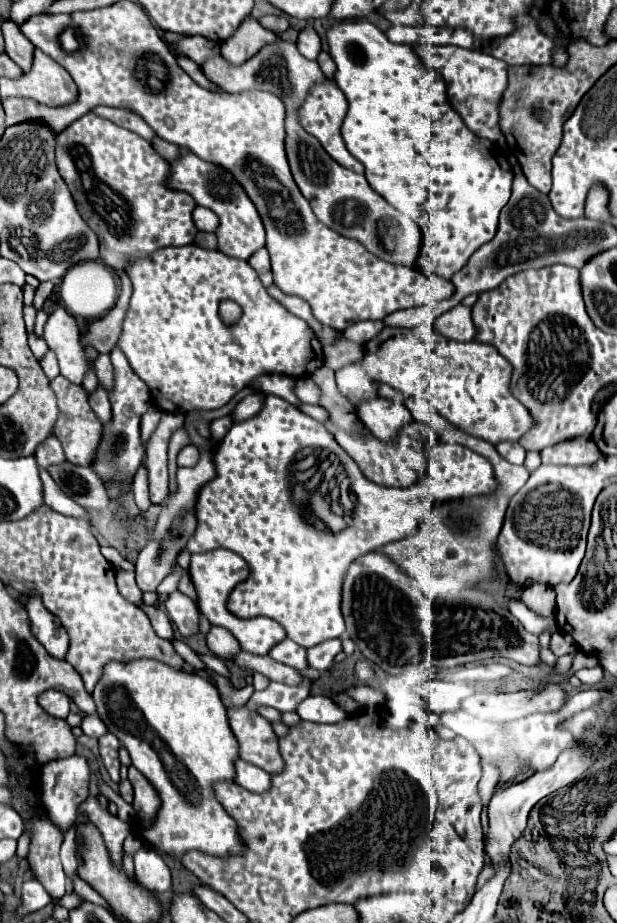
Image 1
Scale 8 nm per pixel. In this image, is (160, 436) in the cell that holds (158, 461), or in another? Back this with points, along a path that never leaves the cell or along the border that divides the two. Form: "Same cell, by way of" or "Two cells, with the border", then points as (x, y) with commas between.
Same cell, by way of (153, 449)

